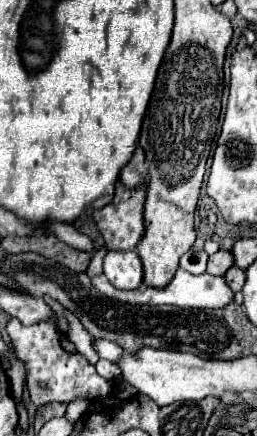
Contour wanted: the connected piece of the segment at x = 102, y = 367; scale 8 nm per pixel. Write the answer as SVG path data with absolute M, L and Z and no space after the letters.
M99 358L99 362L95 364L97 366L97 372L103 376L103 378L107 378L107 380L119 380L121 378L121 372L119 372L119 368L115 366L115 364L111 364L109 360L103 360L103 358Z

